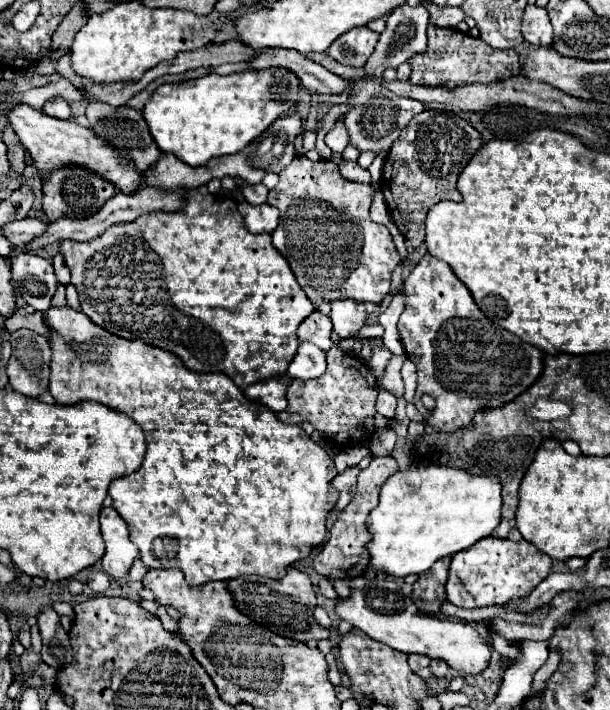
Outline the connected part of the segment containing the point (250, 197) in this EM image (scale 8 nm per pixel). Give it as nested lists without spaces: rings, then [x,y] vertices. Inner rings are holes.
[[[251,184],[251,186],[243,186],[243,196],[249,204],[263,204],[267,200],[267,186],[265,184]]]

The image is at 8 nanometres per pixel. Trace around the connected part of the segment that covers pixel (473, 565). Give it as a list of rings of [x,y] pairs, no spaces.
[[[487,536],[467,548],[467,552],[457,552],[451,560],[449,580],[447,580],[447,600],[461,608],[477,608],[489,604],[507,604],[513,598],[527,596],[541,580],[551,572],[551,558],[545,552],[533,548],[531,542],[511,542],[507,538]]]

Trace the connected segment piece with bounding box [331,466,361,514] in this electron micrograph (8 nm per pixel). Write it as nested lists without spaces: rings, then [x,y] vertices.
[[[353,466],[353,468],[347,468],[343,474],[339,474],[339,476],[335,476],[333,480],[331,480],[331,484],[337,488],[337,492],[339,492],[339,498],[337,498],[337,502],[335,502],[335,508],[333,508],[333,512],[335,514],[341,514],[343,510],[345,510],[345,506],[351,502],[351,498],[353,498],[353,494],[355,494],[355,482],[357,482],[357,474],[359,474],[361,470],[357,468],[357,466]]]

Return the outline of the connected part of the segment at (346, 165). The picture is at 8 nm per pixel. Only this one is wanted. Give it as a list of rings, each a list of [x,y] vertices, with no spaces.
[[[343,160],[343,162],[339,164],[339,172],[341,172],[341,176],[343,176],[345,180],[371,184],[371,186],[373,186],[373,181],[371,180],[371,176],[369,176],[369,172],[363,170],[363,168],[359,168],[357,162],[347,162],[347,160]]]

